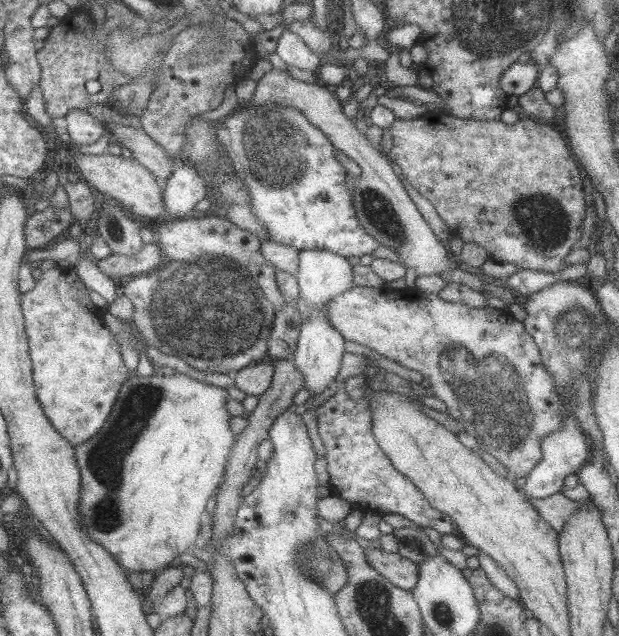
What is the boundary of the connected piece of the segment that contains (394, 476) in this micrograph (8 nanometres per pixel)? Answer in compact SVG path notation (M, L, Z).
M341 387L315 409L317 433L325 448L329 485L336 488L340 499L359 508L362 513L398 514L418 527L434 529L441 535L457 534L450 517L432 508L414 484L392 466L390 459L376 444L371 433L371 394L372 391L366 387L364 394L353 401Z

